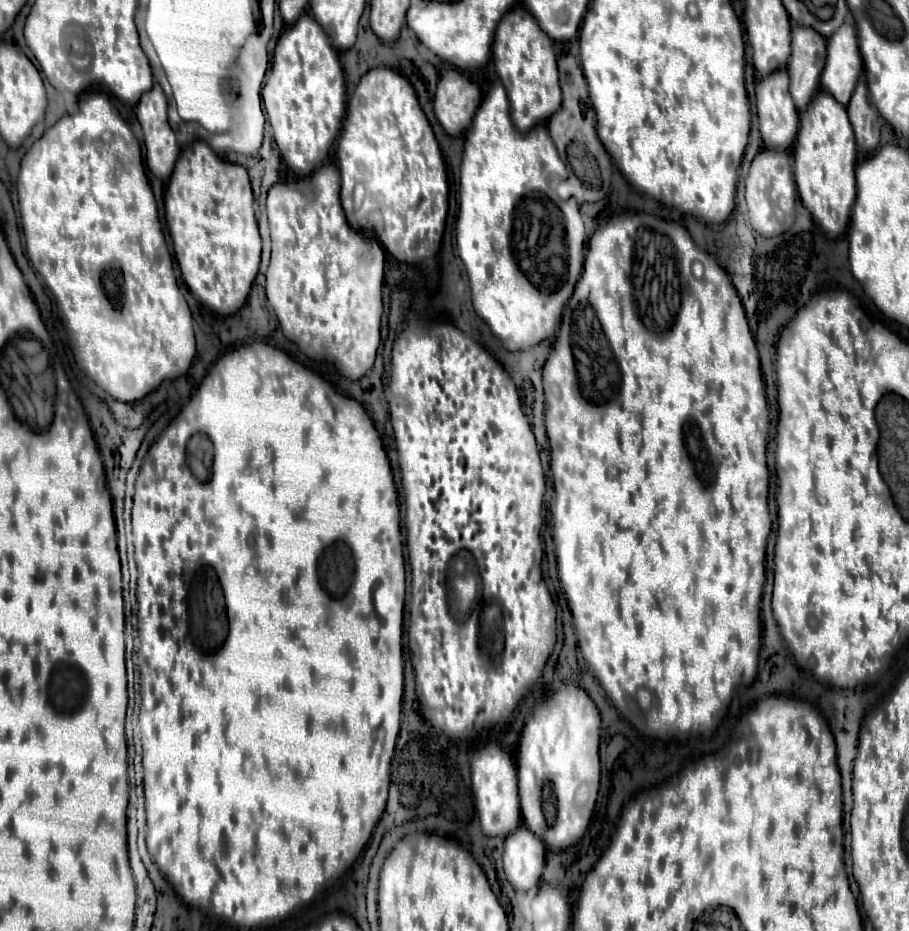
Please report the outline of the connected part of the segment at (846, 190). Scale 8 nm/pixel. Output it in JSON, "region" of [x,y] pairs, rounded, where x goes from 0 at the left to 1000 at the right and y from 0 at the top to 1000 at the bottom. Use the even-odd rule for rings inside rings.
{"region":[[[901,98],[881,121],[881,136],[872,158],[872,186],[877,207],[883,222],[912,257],[925,252],[934,240],[941,214],[941,149],[930,115],[925,115],[912,100]]]}

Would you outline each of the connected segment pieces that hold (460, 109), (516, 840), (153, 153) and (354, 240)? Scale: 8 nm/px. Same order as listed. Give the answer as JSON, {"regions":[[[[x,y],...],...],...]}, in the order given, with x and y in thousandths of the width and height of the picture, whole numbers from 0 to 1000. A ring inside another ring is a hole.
{"regions":[[[[487,76],[479,100],[479,124],[485,136],[496,145],[509,145],[520,130],[520,124],[529,111],[529,98],[516,85],[509,85],[503,76]]],[[[578,886],[556,901],[553,936],[567,957],[591,953],[600,931],[600,908]]],[[[175,89],[155,102],[151,113],[151,128],[160,145],[162,179],[168,188],[186,194],[193,173],[197,169],[197,156],[190,139],[184,132],[184,106]]],[[[360,175],[355,177],[353,182],[349,182],[340,192],[318,192],[318,194],[311,194],[311,197],[305,197],[303,201],[298,201],[296,209],[294,209],[294,231],[296,231],[296,244],[298,244],[298,259],[300,259],[300,270],[298,270],[298,282],[296,282],[296,289],[294,289],[294,306],[292,306],[292,313],[294,313],[294,321],[309,347],[309,353],[311,353],[311,360],[322,366],[336,381],[353,388],[364,388],[364,392],[371,396],[371,401],[375,401],[377,405],[386,407],[386,409],[393,409],[397,407],[399,403],[404,403],[408,396],[410,396],[410,390],[413,390],[413,383],[415,383],[415,375],[417,375],[417,368],[419,368],[419,338],[421,338],[421,289],[424,289],[424,272],[419,267],[419,263],[413,259],[413,257],[404,257],[399,255],[395,248],[386,246],[382,235],[380,235],[380,229],[375,224],[375,216],[373,216],[373,184]]]]}

